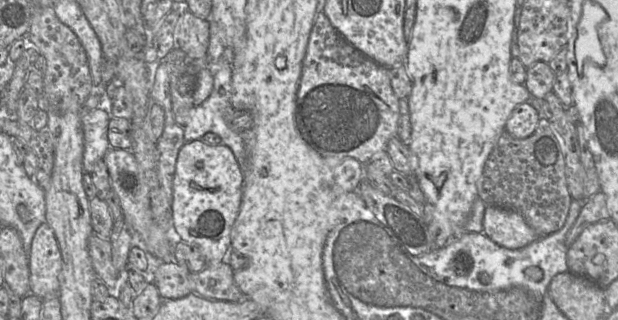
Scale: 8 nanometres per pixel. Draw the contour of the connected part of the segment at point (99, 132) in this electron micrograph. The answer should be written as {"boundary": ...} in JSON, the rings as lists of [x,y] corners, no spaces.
{"boundary":[[[82,108],[82,129],[84,135],[83,169],[91,173],[94,164],[104,158],[111,148],[108,141],[108,125],[111,116],[102,109],[84,111]]]}

